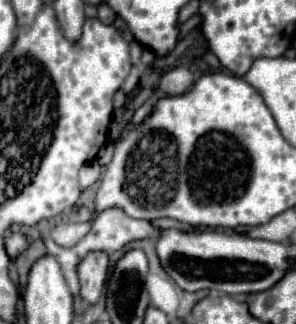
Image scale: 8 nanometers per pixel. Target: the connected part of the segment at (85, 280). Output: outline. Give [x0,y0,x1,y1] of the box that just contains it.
[79,253,109,305]

